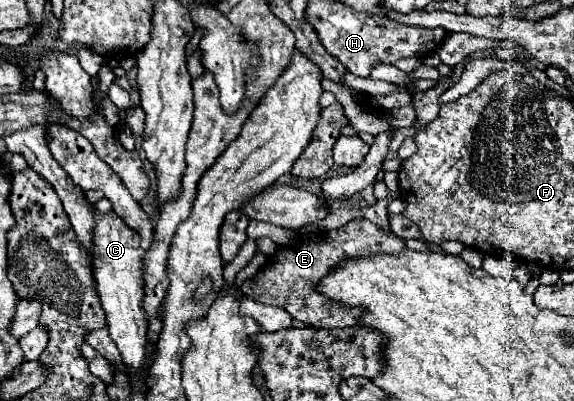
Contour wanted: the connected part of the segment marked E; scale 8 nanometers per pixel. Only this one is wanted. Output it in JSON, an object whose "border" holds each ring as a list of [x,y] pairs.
{"border":[[[354,218],[350,220],[346,226],[330,230],[330,232],[316,232],[316,234],[296,234],[288,244],[278,246],[276,252],[272,256],[268,256],[266,266],[252,278],[248,278],[242,286],[244,296],[254,298],[262,304],[270,304],[270,306],[280,306],[284,310],[288,310],[292,314],[292,318],[306,322],[314,328],[346,328],[346,326],[356,326],[360,324],[360,316],[364,314],[362,306],[344,306],[336,300],[326,300],[326,296],[322,296],[320,292],[316,292],[320,280],[324,276],[328,276],[334,268],[340,266],[340,262],[350,260],[350,258],[362,258],[362,256],[374,256],[374,254],[394,254],[400,256],[402,252],[406,252],[406,242],[396,236],[394,232],[386,232],[384,228],[372,224],[366,218]]]}

